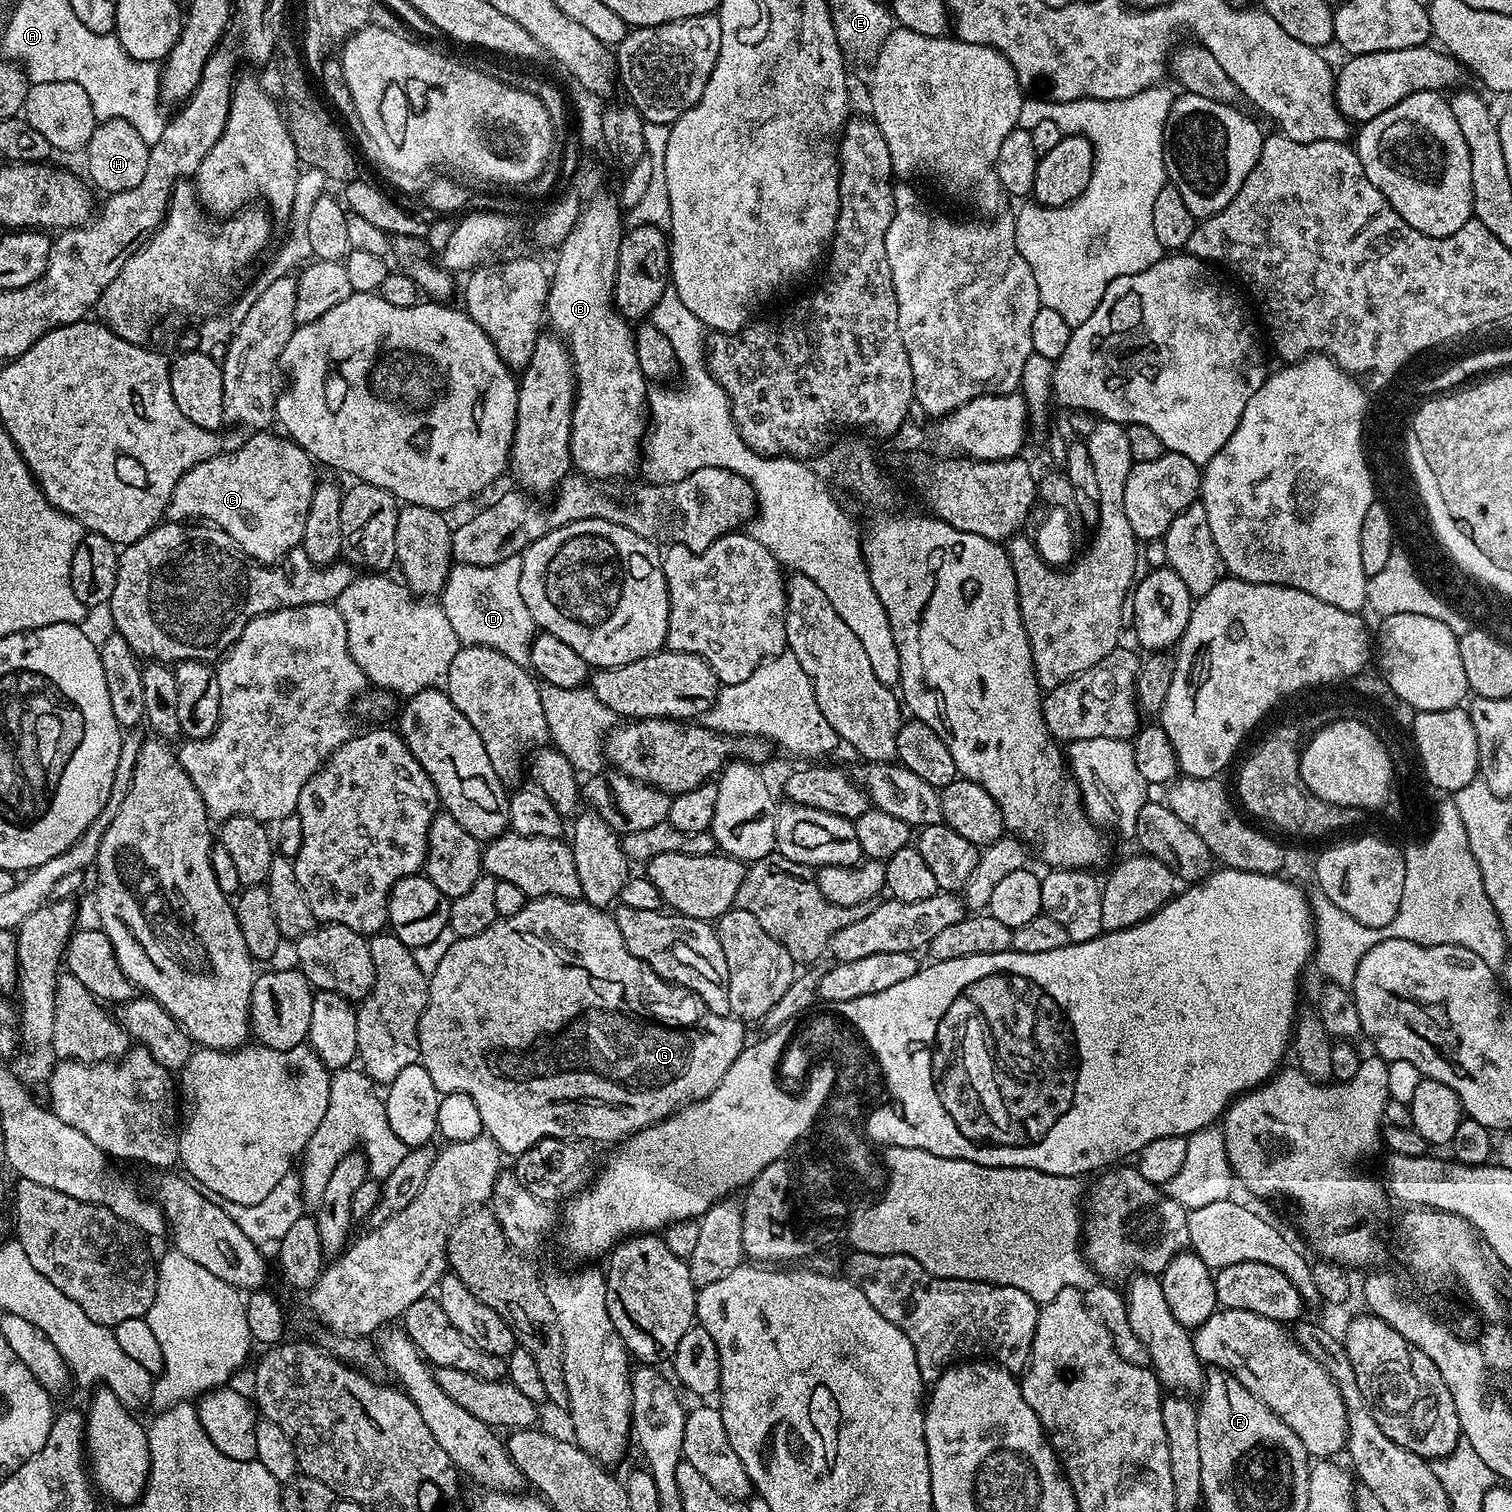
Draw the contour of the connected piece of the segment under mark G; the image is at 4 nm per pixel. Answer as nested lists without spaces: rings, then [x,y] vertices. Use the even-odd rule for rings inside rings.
[[[537,896],[529,899],[528,905],[522,910],[518,910],[518,914],[498,918],[482,934],[478,934],[474,938],[466,938],[465,940],[457,938],[454,942],[454,946],[450,946],[450,950],[446,950],[446,954],[442,954],[442,958],[431,969],[430,979],[428,981],[428,1005],[424,1007],[424,1012],[420,1016],[420,1025],[418,1026],[418,1046],[420,1047],[420,1059],[418,1063],[425,1068],[426,1073],[430,1074],[431,1081],[434,1082],[434,1086],[437,1087],[437,1090],[441,1094],[446,1092],[461,1092],[462,1094],[470,1094],[470,1098],[474,1098],[474,1106],[478,1106],[478,1114],[482,1118],[484,1132],[490,1139],[493,1139],[494,1142],[497,1143],[504,1154],[512,1158],[522,1155],[526,1150],[530,1150],[539,1140],[547,1136],[570,1141],[582,1140],[585,1142],[597,1142],[596,1140],[612,1140],[611,1142],[619,1142],[623,1140],[624,1137],[631,1136],[633,1132],[637,1132],[651,1124],[657,1124],[659,1120],[664,1120],[667,1116],[672,1115],[672,1113],[680,1111],[685,1104],[690,1104],[694,1100],[703,1100],[705,1096],[709,1096],[709,1094],[716,1089],[718,1082],[722,1082],[726,1070],[730,1070],[734,1058],[738,1058],[738,1054],[746,1046],[746,1040],[744,1040],[744,1028],[746,1028],[746,1024],[745,1021],[737,1020],[735,1016],[729,1014],[726,1016],[712,1015],[710,1022],[706,1022],[703,1027],[698,1028],[678,1030],[670,1026],[662,1026],[658,1022],[646,1018],[646,1014],[643,1013],[641,997],[627,987],[624,989],[622,986],[623,983],[621,983],[619,979],[606,980],[606,978],[598,978],[598,976],[594,974],[596,968],[588,970],[588,968],[584,968],[584,966],[580,964],[580,962],[632,962],[632,957],[630,950],[626,950],[626,942],[622,942],[622,930],[618,930],[615,915],[609,914],[601,908],[596,908],[592,904],[587,904],[582,898],[579,900],[567,900],[566,898],[558,898],[557,896]],[[552,930],[560,930],[560,932],[562,932],[560,936],[556,936],[558,942],[564,942],[564,946],[566,946],[568,950],[578,952],[578,954],[576,954],[578,964],[574,964],[574,962],[554,962],[554,966],[548,968],[548,958],[546,958],[546,968],[540,966],[540,932],[552,932]]]

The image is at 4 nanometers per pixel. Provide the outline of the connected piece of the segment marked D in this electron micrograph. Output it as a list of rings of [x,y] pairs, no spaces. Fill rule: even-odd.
[[[519,555],[490,566],[453,563],[438,603],[444,608],[461,645],[486,646],[498,650],[498,654],[506,654],[510,662],[531,665],[532,639],[538,635],[538,629],[530,610],[526,610],[526,602],[522,602],[521,582],[522,559]]]

